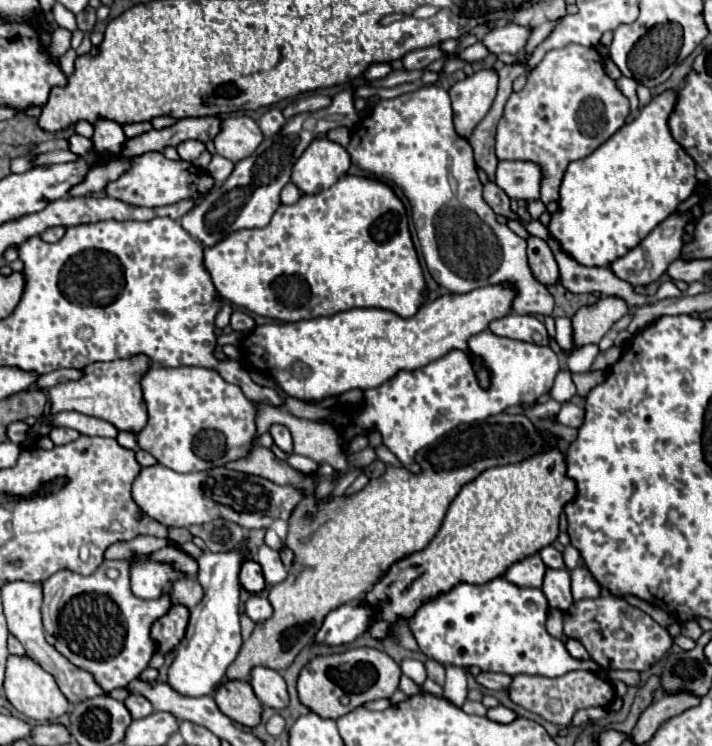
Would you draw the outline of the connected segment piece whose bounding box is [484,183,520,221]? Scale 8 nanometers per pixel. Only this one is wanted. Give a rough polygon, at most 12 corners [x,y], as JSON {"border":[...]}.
{"border":[[496,183],[484,185],[484,201],[506,219],[520,217],[510,209],[508,195]]}

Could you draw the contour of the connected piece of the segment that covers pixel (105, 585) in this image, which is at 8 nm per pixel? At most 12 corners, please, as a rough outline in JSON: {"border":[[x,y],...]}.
{"border":[[130,559],[44,581],[44,629],[104,693],[156,653],[172,607],[130,591]]}

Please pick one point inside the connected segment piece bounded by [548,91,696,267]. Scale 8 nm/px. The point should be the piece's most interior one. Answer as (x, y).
(610, 201)

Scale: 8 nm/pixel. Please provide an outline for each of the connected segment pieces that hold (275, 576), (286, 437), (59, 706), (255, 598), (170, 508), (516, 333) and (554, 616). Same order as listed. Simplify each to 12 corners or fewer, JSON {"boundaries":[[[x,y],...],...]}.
{"boundaries":[[[262,545],[256,561],[262,565],[268,585],[286,579],[278,551]],[[272,425],[270,435],[284,453],[292,453],[292,435],[284,425]],[[10,655],[4,695],[26,717],[70,711],[54,677]],[[250,595],[244,613],[252,621],[266,621],[272,607],[266,597]],[[144,467],[132,499],[166,527],[288,521],[302,487]],[[512,313],[488,329],[498,337],[548,345],[544,323]],[[550,611],[546,629],[554,637],[562,637],[562,613]]]}

